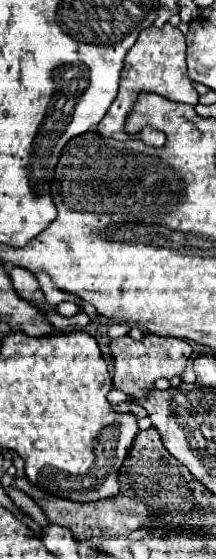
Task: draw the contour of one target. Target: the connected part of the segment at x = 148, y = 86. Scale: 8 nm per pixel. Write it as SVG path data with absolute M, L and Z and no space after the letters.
M164 23L164 27L158 29L152 25L138 35L134 47L128 51L124 59L118 95L114 103L110 105L108 113L104 115L104 119L98 123L98 133L102 133L104 137L120 139L120 141L130 139L124 133L124 121L130 115L130 109L140 91L158 93L170 101L180 101L180 103L190 103L190 105L198 103L198 93L192 87L192 81L188 79L188 73L186 73L186 37L182 35L178 27Z

